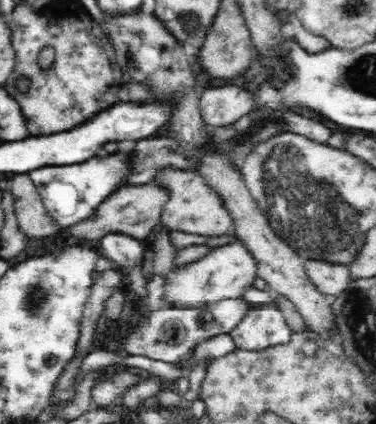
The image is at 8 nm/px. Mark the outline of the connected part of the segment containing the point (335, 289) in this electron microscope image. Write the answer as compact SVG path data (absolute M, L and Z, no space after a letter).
M308 259L304 267L317 290L330 299L338 297L351 281L350 268L344 264Z

